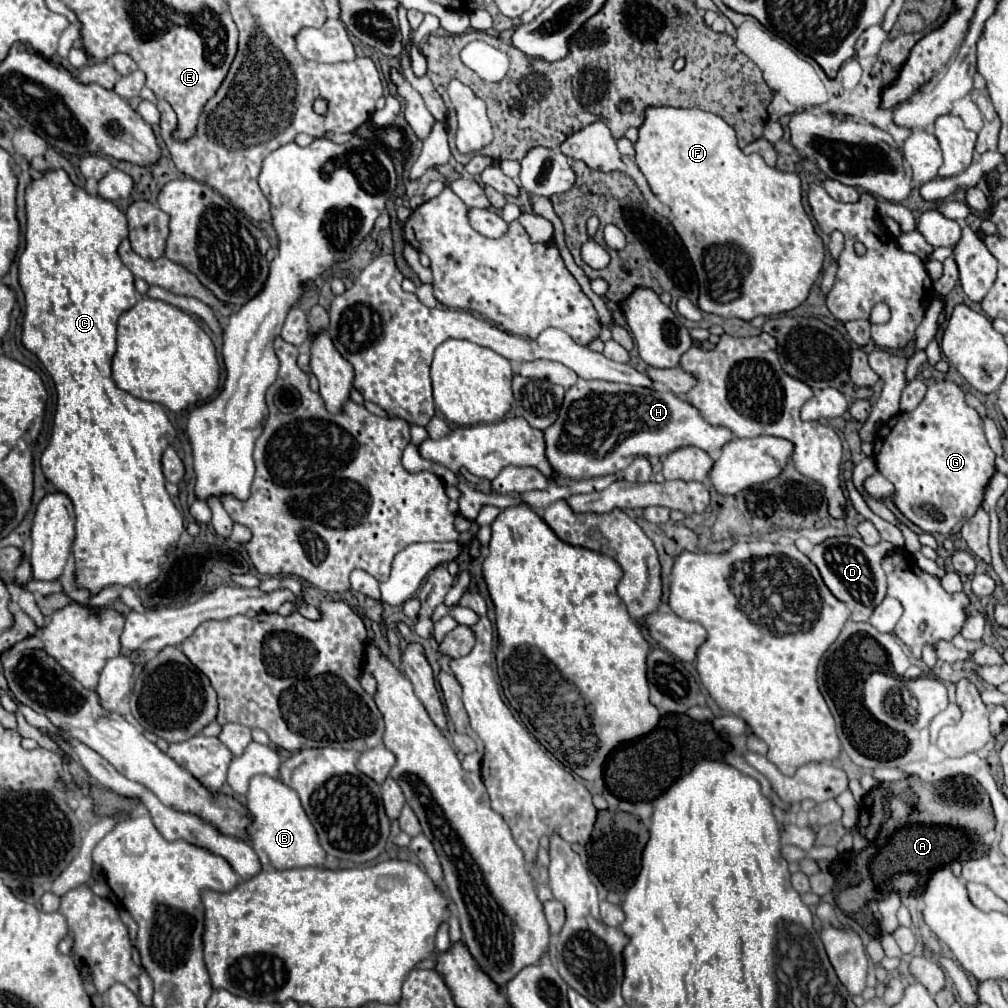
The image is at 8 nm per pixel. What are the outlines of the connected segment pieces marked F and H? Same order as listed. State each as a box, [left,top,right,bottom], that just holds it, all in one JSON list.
[[634,107,824,321],[544,379,734,481]]

